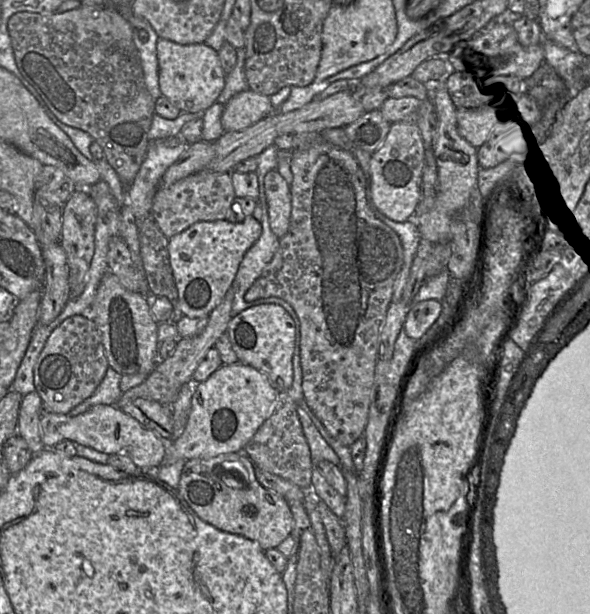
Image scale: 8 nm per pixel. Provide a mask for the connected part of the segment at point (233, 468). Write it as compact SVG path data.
M244 452L186 461L177 491L203 521L219 530L257 541L264 552L276 548L291 535L293 515L288 501L259 483L255 465Z

